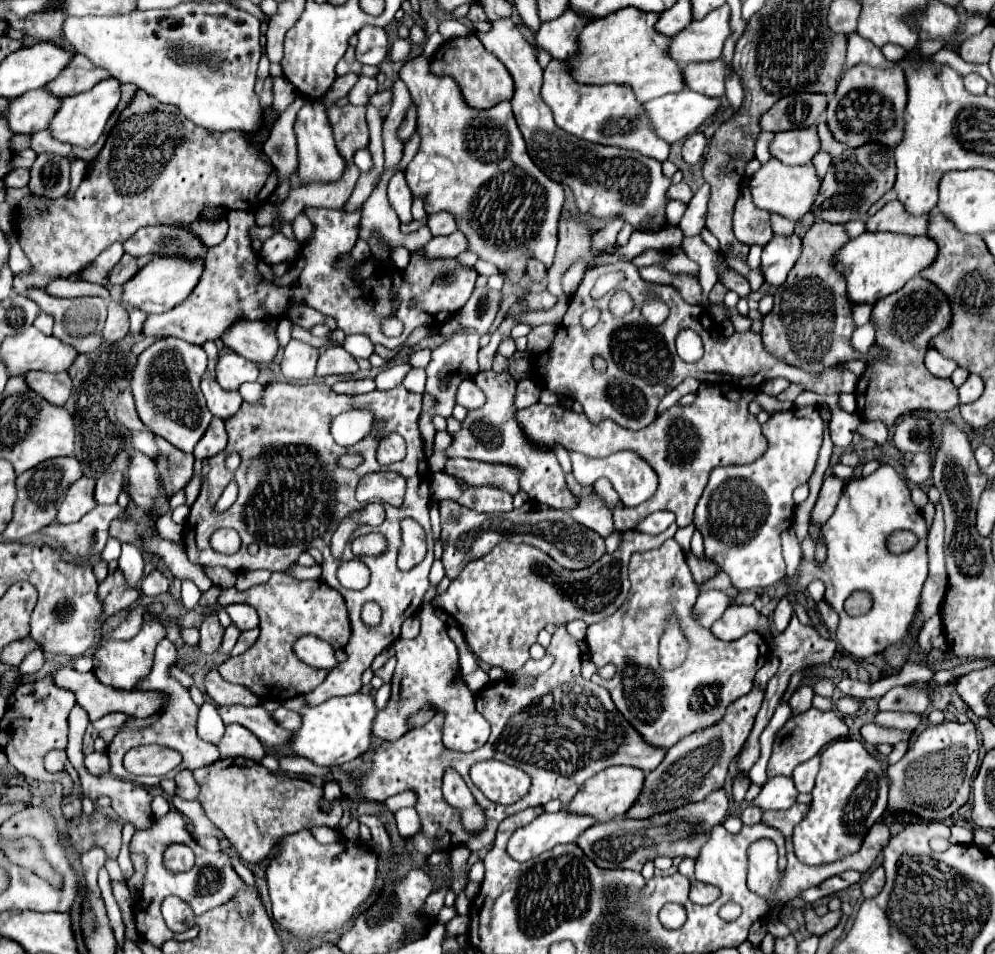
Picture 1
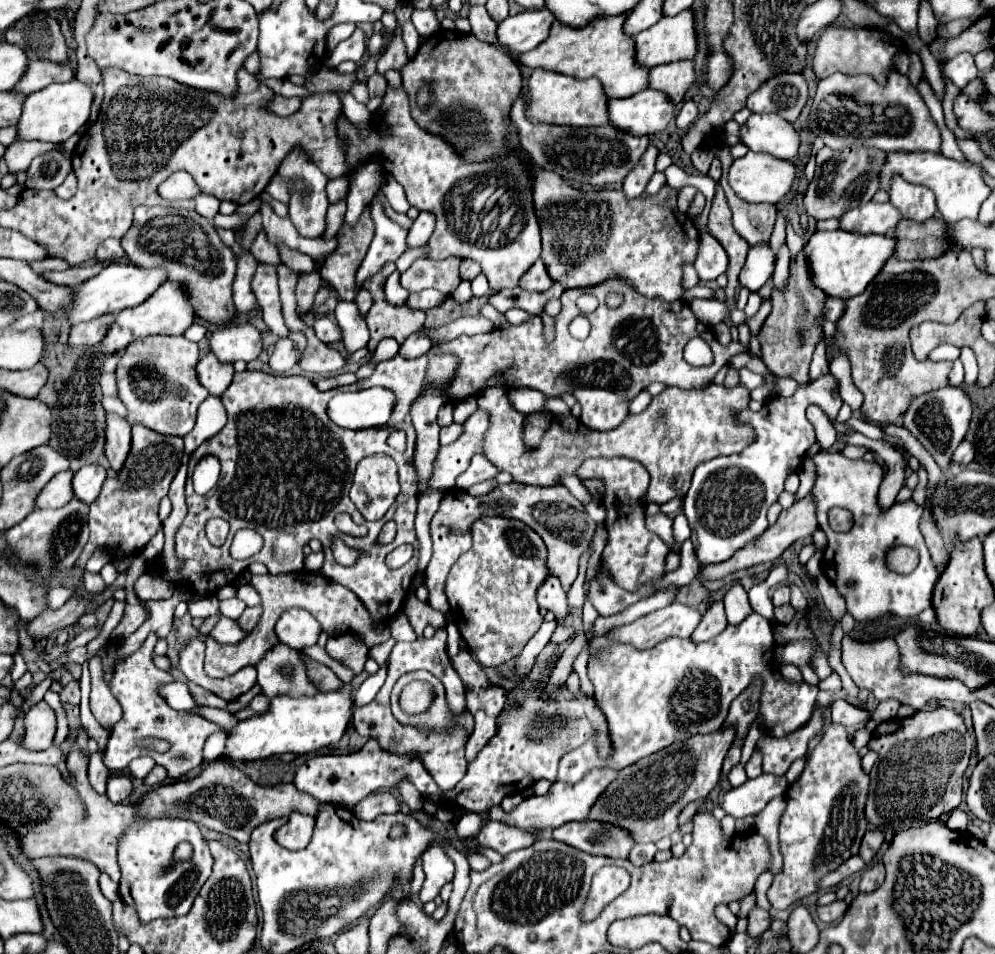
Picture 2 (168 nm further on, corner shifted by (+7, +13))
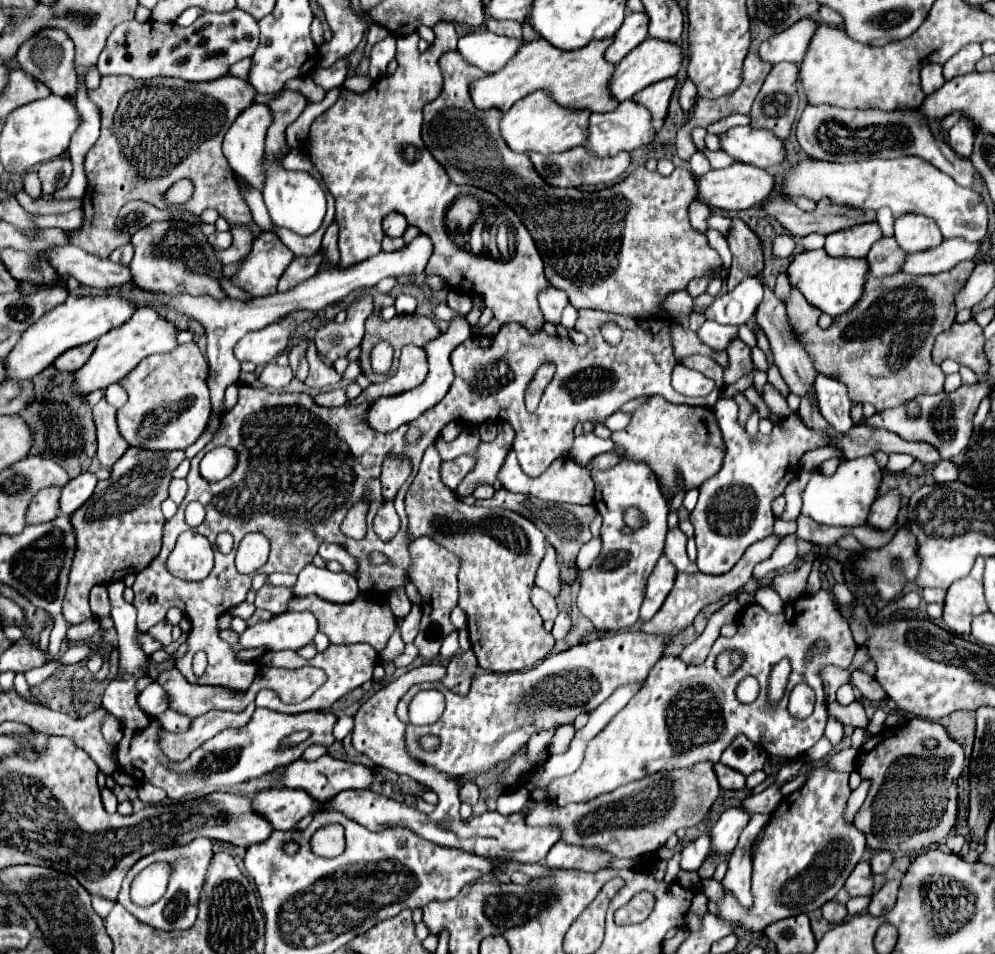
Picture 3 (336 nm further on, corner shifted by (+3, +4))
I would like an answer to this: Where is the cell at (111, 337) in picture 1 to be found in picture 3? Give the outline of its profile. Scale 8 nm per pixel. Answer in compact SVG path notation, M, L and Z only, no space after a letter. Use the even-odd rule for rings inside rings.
M95 341L93 343L89 343L89 345L79 345L79 347L75 347L75 349L69 349L67 353L63 353L63 355L59 355L57 359L55 359L55 369L59 369L59 371L63 371L63 373L73 373L73 371L77 371L81 365L85 365L87 363L87 359L91 357L91 353L95 351Z

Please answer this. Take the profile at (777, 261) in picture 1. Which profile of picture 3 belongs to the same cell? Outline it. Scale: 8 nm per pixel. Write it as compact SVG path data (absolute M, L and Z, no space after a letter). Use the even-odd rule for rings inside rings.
M751 277L747 281L741 281L731 293L715 297L715 301L705 309L703 315L705 319L719 321L721 325L745 325L753 317L761 299L761 277Z

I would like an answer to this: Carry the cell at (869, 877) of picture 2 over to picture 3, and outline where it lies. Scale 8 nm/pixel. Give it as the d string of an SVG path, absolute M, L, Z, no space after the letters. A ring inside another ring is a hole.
M887 881L883 885L881 891L877 891L873 897L871 897L871 905L869 905L869 913L873 917L879 917L887 911L891 911L895 907L895 901L897 901L897 891L899 891L899 885L901 881Z

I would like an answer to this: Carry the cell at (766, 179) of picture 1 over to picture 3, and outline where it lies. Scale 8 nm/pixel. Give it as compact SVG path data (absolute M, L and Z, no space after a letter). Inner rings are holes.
M733 163L725 169L711 169L705 175L695 179L697 185L697 201L709 205L711 209L723 209L723 211L739 211L749 209L765 201L773 189L775 189L775 177L759 167L745 165L745 163Z

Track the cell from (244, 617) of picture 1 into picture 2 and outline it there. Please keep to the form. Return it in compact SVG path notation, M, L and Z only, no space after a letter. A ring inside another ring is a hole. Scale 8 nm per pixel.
M239 584L237 586L237 594L235 594L239 600L243 600L247 606L257 606L261 600L259 600L259 594L255 592L255 588L251 588L251 584Z

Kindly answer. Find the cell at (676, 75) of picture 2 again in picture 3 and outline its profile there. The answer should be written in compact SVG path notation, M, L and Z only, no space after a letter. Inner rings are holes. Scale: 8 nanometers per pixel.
M667 79L667 81L657 81L655 85L649 85L647 89L639 91L633 101L647 107L651 113L651 125L653 129L661 129L663 127L663 119L667 115L667 107L669 107L669 99L673 95L675 89L675 79Z

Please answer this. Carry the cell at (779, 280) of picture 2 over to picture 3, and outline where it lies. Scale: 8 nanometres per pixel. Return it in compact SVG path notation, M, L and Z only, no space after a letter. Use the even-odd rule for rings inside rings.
M817 375L817 397L819 397L819 409L821 415L837 429L837 431L849 431L853 427L849 409L851 401L847 397L847 387L835 379L829 379L825 375Z

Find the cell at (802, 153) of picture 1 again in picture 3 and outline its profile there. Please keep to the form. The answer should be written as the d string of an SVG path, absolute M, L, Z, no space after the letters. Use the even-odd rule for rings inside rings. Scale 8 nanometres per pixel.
M751 125L733 127L721 133L719 143L721 151L725 151L731 159L761 169L777 165L785 157L783 143L777 137L771 137L765 129L751 129Z

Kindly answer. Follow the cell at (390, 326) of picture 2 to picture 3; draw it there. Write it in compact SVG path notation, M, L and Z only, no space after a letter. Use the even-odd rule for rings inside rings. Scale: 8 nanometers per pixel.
M373 311L371 317L367 317L365 321L365 337L363 337L363 351L361 351L361 369L363 375L369 377L371 383L383 383L387 377L383 375L375 375L371 371L371 363L369 363L369 351L375 343L379 341L387 341L393 345L395 349L395 357L397 353L401 353L403 345L427 345L429 341L433 341L435 337L439 337L441 331L435 325L433 319L423 317L423 315L395 315L391 321L381 321L379 319L379 311Z

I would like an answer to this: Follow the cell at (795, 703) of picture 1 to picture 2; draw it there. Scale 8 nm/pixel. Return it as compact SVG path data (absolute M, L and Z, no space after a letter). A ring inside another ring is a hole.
M761 748L753 752L751 760L745 764L745 770L747 770L747 778L757 778L763 772L761 770Z

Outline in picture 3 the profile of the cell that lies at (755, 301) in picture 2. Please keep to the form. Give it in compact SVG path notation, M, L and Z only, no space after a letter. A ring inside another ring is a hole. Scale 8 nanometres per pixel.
M759 326L755 330L755 334L757 336L757 345L765 353L768 363L774 363L769 341Z

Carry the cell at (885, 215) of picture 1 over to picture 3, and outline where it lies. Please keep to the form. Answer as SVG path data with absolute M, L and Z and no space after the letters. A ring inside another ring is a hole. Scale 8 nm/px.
M879 223L857 225L855 229L843 229L825 237L825 253L831 257L865 257L875 241L879 241Z

